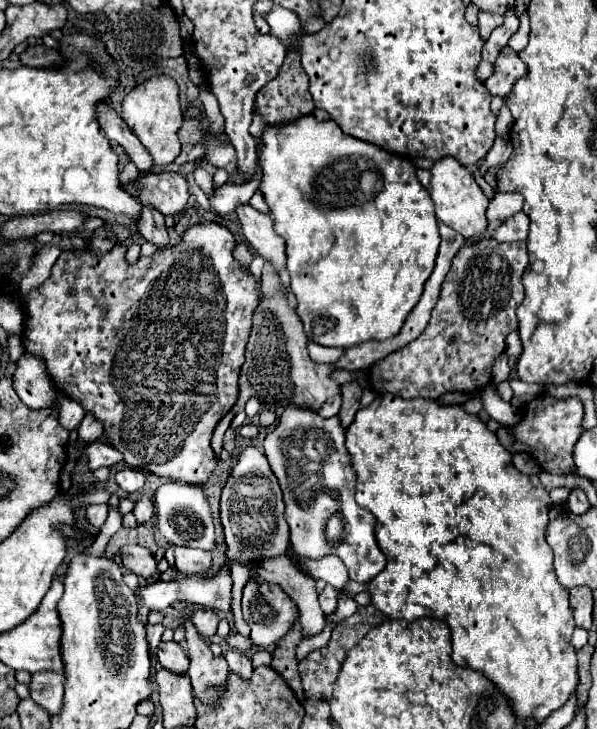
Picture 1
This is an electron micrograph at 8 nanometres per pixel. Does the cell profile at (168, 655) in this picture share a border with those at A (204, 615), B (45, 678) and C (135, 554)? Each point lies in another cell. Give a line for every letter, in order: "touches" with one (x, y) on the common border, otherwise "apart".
A: apart
B: apart
C: apart

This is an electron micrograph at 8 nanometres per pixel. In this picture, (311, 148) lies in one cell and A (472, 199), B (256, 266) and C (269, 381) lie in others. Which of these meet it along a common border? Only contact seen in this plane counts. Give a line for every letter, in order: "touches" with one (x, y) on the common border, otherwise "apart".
A: touches (434, 204)
B: apart
C: touches (301, 322)

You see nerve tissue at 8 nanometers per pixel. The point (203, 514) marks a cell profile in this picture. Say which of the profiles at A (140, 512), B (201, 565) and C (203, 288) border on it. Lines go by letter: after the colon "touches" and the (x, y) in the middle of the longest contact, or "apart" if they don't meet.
A: touches (155, 508)
B: touches (194, 547)
C: touches (186, 482)

